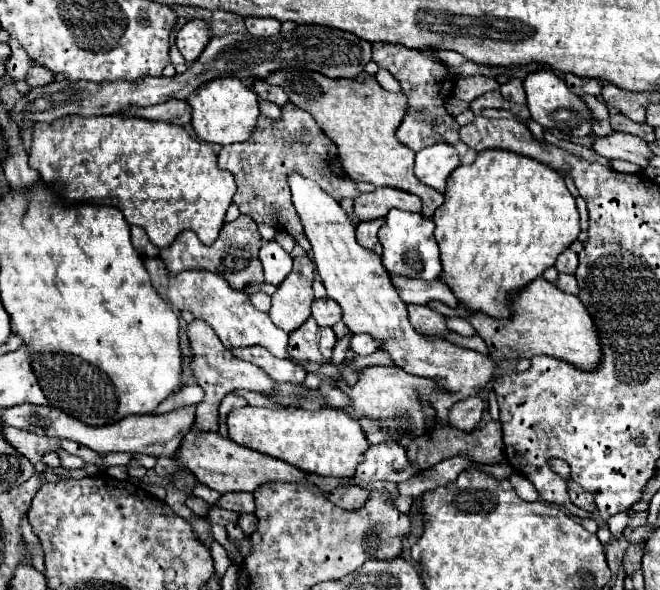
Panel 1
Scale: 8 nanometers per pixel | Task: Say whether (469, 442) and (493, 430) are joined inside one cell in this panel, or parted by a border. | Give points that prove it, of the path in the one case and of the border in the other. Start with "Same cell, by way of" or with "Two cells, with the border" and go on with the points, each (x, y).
Same cell, by way of (481, 434)

